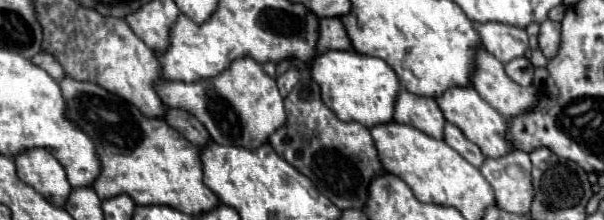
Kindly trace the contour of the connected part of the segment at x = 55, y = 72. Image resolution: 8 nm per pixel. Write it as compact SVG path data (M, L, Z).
M37 53L33 59L33 65L37 65L37 67L41 67L41 69L45 69L55 81L59 81L59 79L63 79L65 77L65 71L61 69L61 65L49 55L49 53Z

